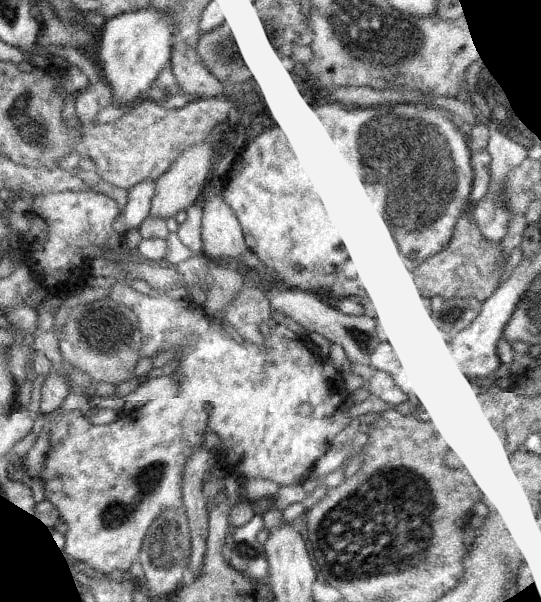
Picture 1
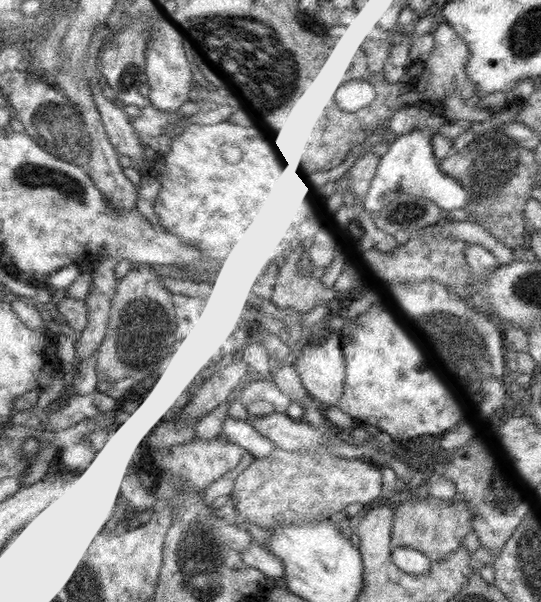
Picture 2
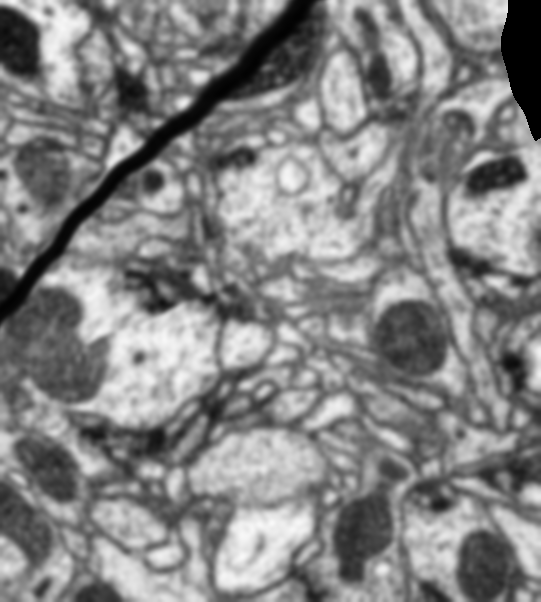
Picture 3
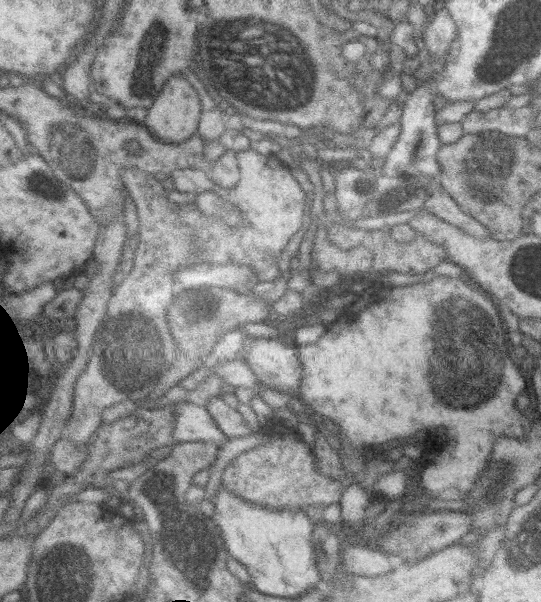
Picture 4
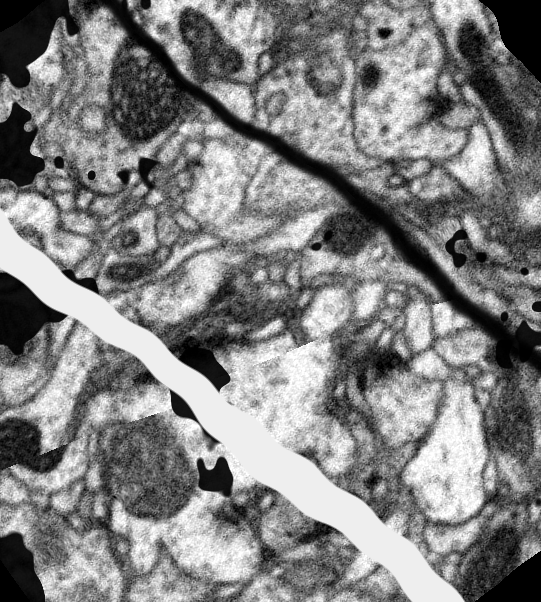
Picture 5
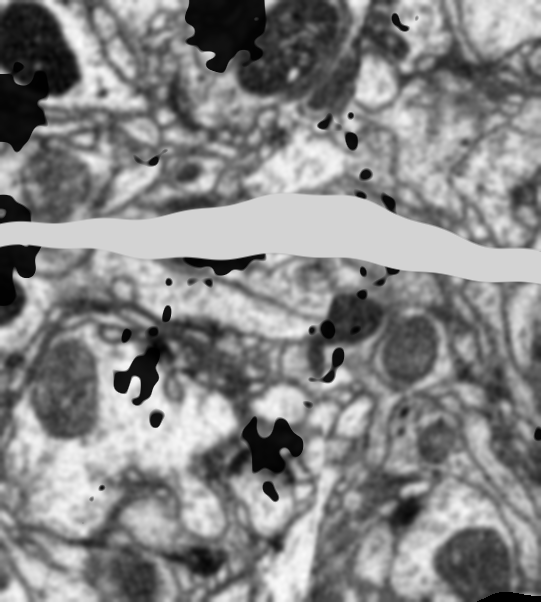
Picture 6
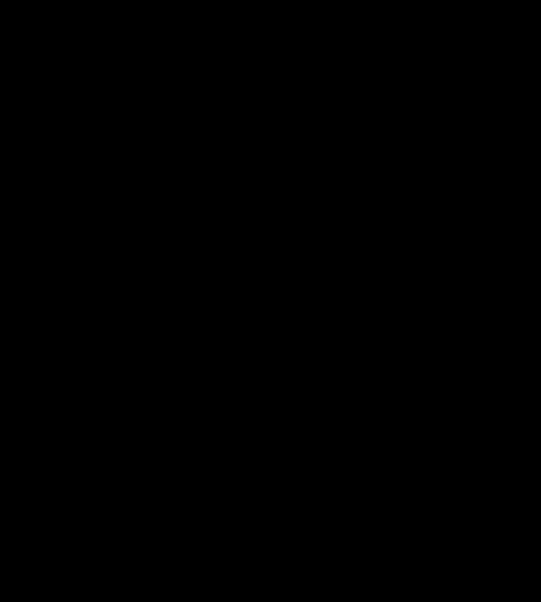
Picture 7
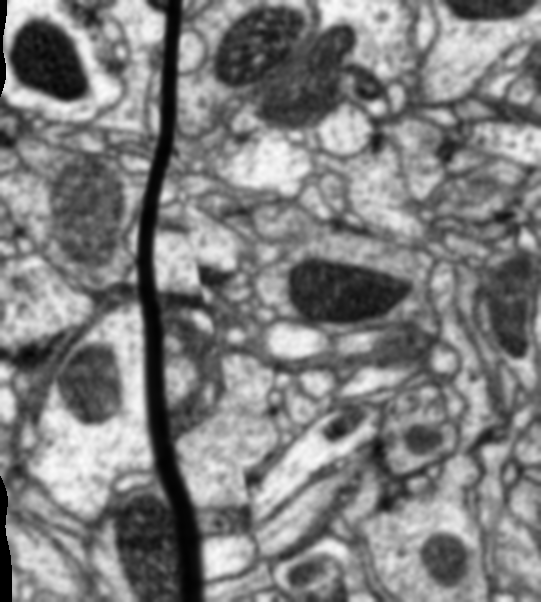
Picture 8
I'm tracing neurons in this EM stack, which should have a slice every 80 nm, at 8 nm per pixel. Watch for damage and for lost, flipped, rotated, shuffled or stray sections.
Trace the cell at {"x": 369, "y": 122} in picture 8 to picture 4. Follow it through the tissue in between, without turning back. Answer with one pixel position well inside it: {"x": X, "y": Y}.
{"x": 176, "y": 116}

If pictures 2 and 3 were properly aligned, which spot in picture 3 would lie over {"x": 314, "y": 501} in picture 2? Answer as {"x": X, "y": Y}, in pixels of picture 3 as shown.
{"x": 252, "y": 488}

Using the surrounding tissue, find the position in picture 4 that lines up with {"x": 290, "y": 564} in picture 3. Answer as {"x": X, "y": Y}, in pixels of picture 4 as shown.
{"x": 255, "y": 575}

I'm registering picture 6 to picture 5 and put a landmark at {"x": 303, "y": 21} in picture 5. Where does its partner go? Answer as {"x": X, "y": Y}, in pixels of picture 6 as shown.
{"x": 479, "y": 63}

